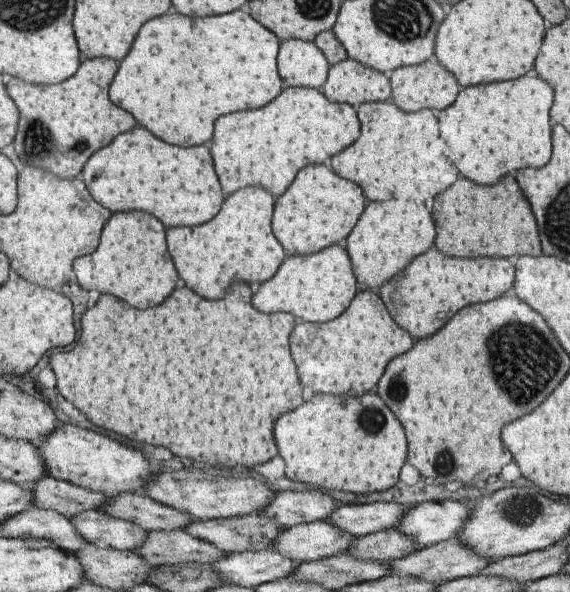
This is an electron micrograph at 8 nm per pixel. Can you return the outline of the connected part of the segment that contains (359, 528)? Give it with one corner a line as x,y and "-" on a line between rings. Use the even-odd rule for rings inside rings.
373,502
370,504
339,505
325,520
351,536
361,537
379,530
395,528
409,507
399,503

